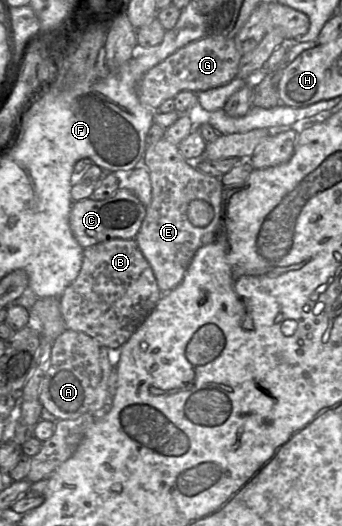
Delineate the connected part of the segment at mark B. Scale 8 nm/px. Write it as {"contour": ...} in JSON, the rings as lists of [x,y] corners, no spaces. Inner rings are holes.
{"contour":[[[113,238],[84,248],[80,272],[59,300],[66,330],[84,332],[95,339],[100,347],[119,350],[146,319],[163,294],[135,238]]]}

